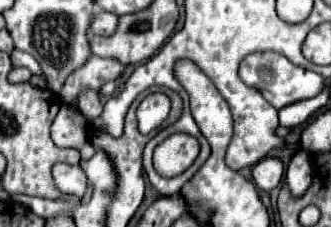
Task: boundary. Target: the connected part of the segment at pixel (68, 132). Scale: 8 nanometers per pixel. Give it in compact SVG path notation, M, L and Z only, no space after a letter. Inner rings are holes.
M61 107L53 125L51 125L51 139L57 147L75 147L81 153L81 159L89 159L95 149L87 139L87 125L81 113L71 111L69 107Z

